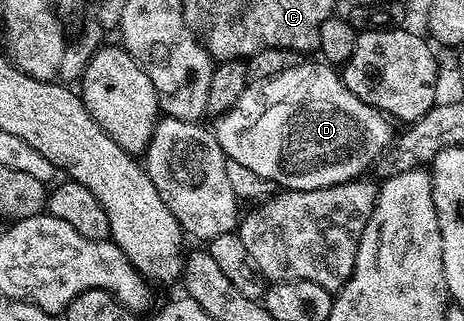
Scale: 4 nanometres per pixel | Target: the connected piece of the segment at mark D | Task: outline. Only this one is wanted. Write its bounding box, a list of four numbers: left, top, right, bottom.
[213,59,396,191]

